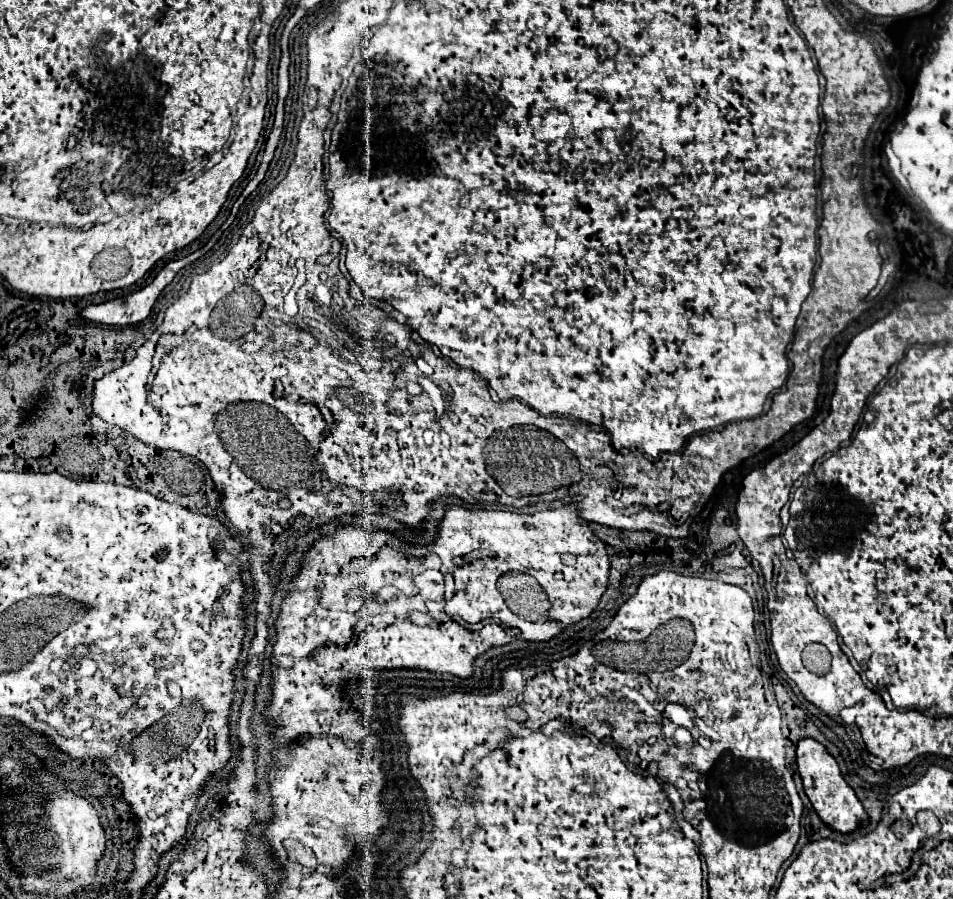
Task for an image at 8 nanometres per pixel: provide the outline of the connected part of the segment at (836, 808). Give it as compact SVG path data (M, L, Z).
M802 739L798 743L796 753L798 753L798 759L796 759L798 761L798 773L800 773L802 781L804 781L804 791L806 791L808 799L810 799L810 803L814 805L818 817L824 821L824 825L828 825L832 831L848 835L848 833L856 831L858 827L870 823L870 817L866 815L862 803L854 795L854 791L848 787L844 777L840 775L838 763L824 749L824 745L820 745L814 739Z

